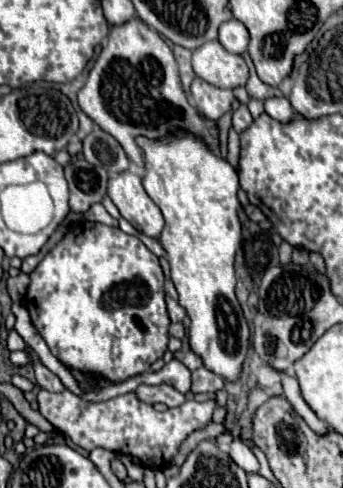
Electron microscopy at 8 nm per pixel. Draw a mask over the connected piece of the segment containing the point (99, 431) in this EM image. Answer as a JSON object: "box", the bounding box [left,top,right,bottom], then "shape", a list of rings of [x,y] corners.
{"box":[38,390,216,470],"shape":[[[70,390],[62,392],[38,392],[40,414],[52,422],[56,428],[66,432],[72,442],[84,450],[106,448],[124,456],[136,458],[144,468],[160,470],[172,462],[176,452],[180,450],[182,442],[200,428],[212,424],[212,414],[216,410],[216,400],[206,402],[184,402],[178,408],[168,408],[164,412],[154,410],[152,404],[146,404],[136,398],[136,392],[128,392],[106,402],[88,402],[80,396],[72,394]]]}

